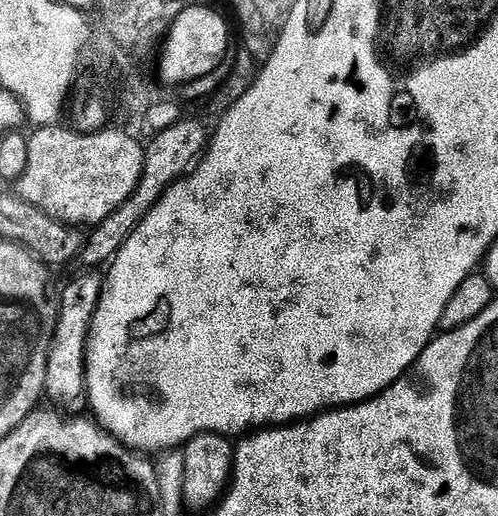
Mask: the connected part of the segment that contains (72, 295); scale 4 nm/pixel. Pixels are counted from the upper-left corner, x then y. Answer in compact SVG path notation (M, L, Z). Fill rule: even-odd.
M82 273L78 275L66 288L58 299L58 324L56 333L52 337L52 349L48 353L48 369L46 370L46 393L45 398L51 399L51 404L61 405L63 408L70 407L73 403L83 402L86 399L86 346L90 340L90 326L94 320L94 314L98 308L98 302L102 296L104 286L103 276L98 273Z

